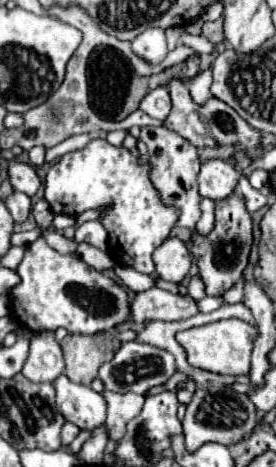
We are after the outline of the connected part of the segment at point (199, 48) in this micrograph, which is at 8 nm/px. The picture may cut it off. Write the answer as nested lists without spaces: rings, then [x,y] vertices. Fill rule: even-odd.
[[[182,28],[182,44],[190,46],[192,50],[196,50],[200,56],[210,54],[214,50],[214,44],[210,44],[204,36],[190,36],[190,32],[186,32],[184,28]]]

